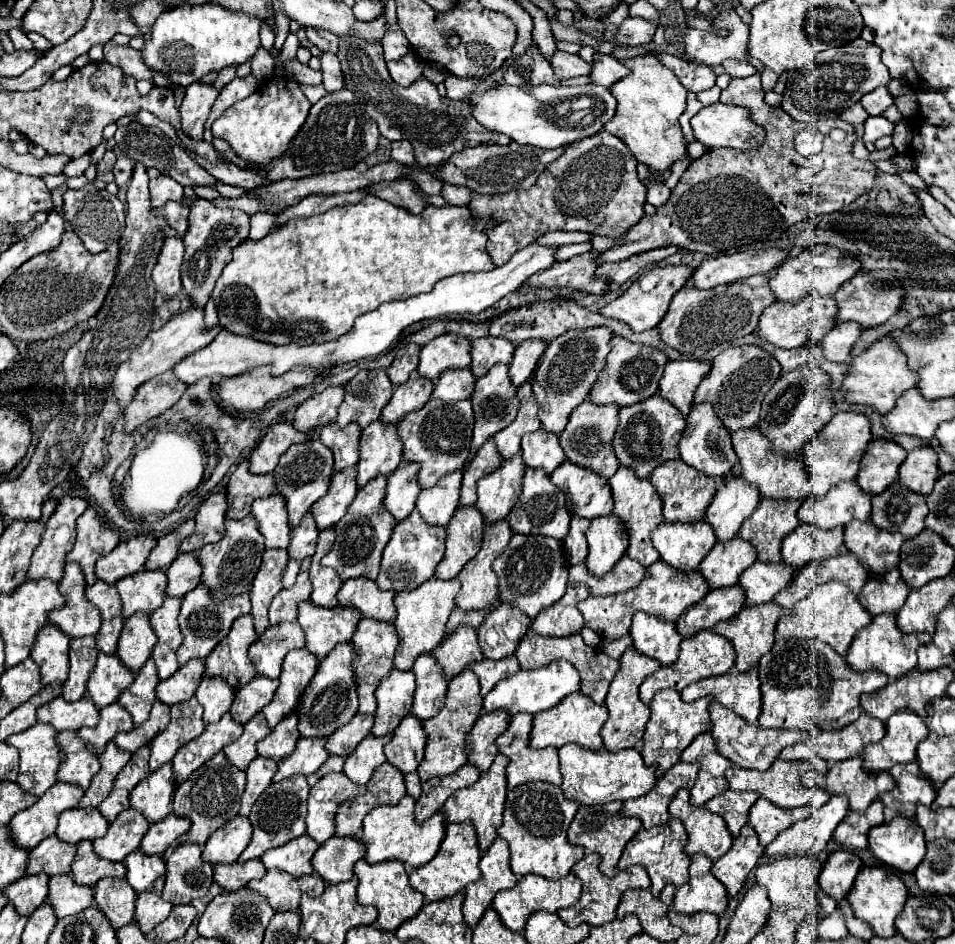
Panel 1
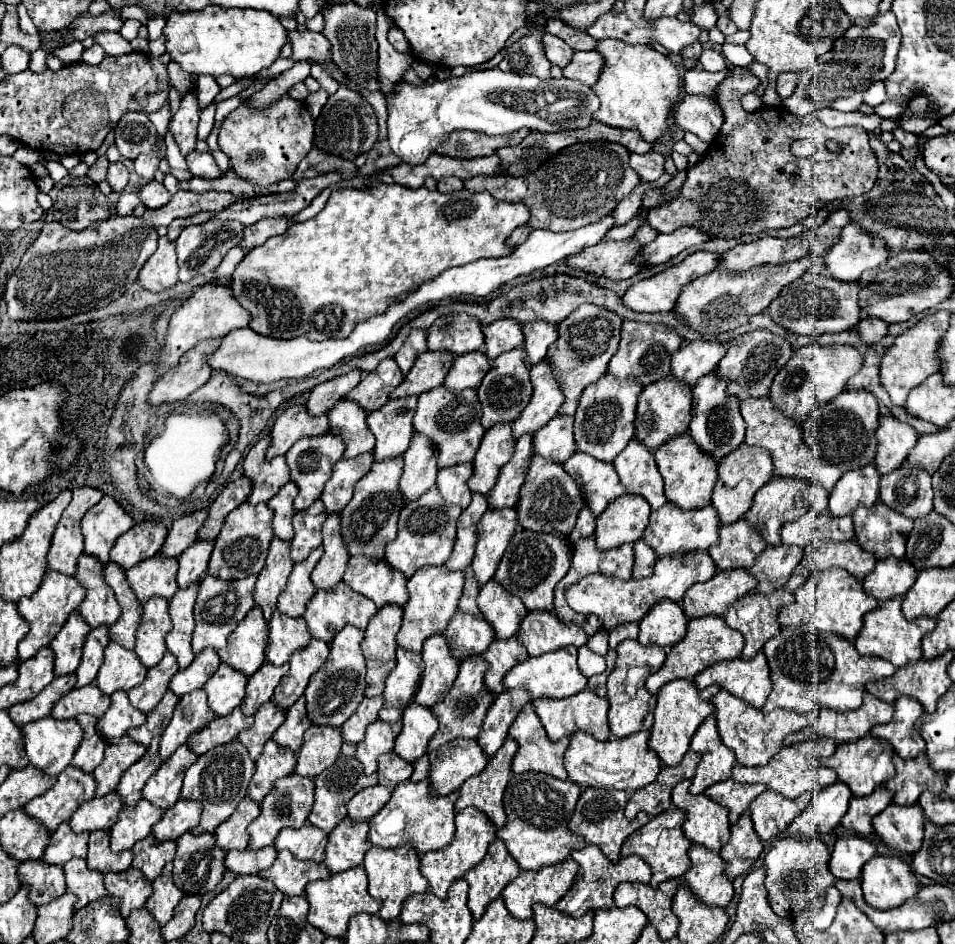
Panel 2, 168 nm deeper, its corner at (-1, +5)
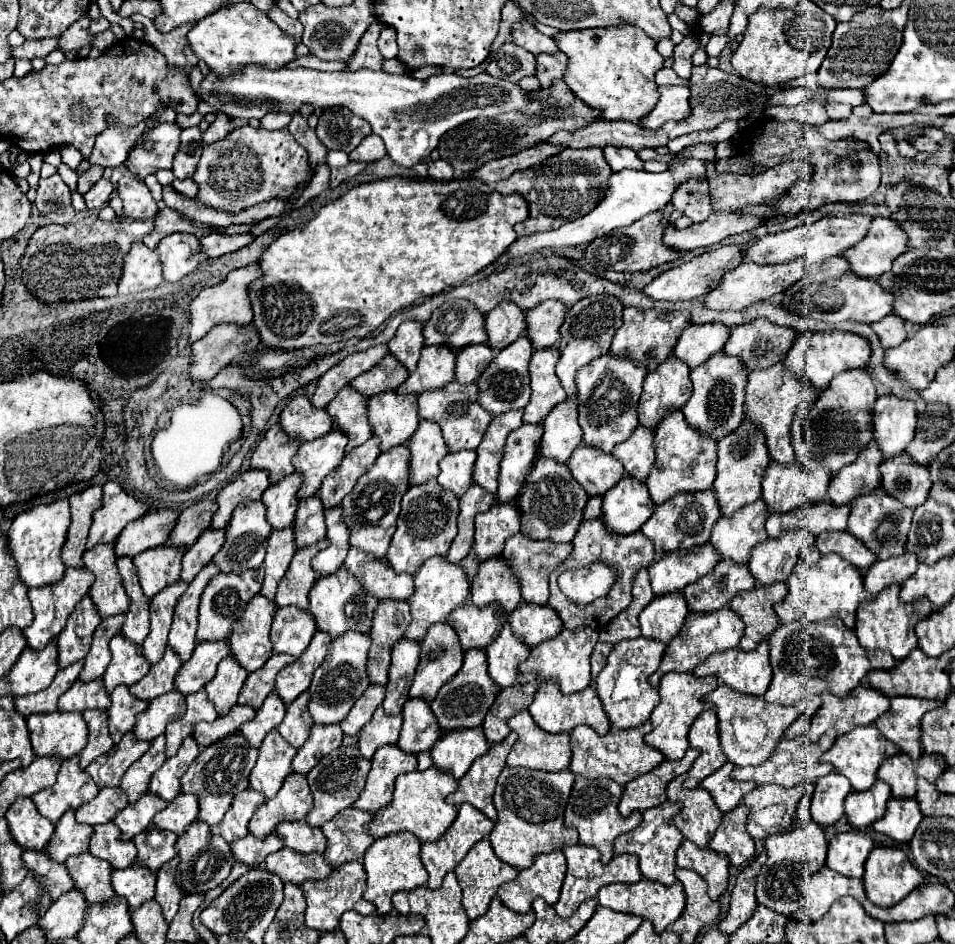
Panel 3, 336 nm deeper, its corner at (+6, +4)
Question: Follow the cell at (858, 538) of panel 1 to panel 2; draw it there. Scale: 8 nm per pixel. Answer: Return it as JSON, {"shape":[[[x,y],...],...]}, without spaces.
{"shape":[[[876,503],[872,507],[858,507],[854,511],[854,539],[876,559],[904,557],[906,539],[912,525],[912,519],[900,515],[884,503]]]}

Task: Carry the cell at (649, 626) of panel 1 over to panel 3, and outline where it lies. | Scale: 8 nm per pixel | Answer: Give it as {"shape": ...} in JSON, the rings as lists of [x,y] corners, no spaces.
{"shape":[[[681,592],[655,596],[641,612],[641,632],[645,638],[655,638],[669,644],[679,634],[687,614],[687,602]]]}

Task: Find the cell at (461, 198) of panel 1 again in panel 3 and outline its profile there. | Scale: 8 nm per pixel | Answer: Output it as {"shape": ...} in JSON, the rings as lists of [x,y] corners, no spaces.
{"shape":[[[445,160],[429,162],[429,178],[435,182],[451,182],[453,180],[453,168]]]}

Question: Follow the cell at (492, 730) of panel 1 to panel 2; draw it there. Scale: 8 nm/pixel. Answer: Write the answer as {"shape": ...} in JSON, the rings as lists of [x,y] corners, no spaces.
{"shape":[[[506,689],[494,699],[478,735],[478,743],[488,757],[492,757],[502,747],[508,735],[508,727],[512,725],[520,709],[530,701],[532,697],[526,689]]]}

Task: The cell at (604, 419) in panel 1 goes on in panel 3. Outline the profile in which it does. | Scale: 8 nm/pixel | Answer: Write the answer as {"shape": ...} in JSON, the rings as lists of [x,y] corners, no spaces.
{"shape":[[[605,354],[583,366],[577,374],[577,402],[579,402],[579,426],[583,430],[583,444],[611,452],[619,442],[627,440],[637,422],[637,402],[641,386],[647,376],[645,368],[635,366],[629,360]]]}

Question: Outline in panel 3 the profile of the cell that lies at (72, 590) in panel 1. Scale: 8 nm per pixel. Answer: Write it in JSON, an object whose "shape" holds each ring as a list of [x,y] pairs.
{"shape":[[[99,544],[83,554],[85,568],[95,576],[89,596],[101,618],[121,614],[129,608],[129,600],[119,580],[115,560],[117,556],[113,544]]]}

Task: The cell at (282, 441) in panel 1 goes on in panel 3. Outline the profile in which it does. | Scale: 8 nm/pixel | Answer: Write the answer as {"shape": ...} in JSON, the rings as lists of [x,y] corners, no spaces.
{"shape":[[[295,396],[281,410],[279,426],[289,440],[299,438],[301,442],[309,442],[325,436],[333,428],[333,420],[325,410],[313,408],[307,396]]]}

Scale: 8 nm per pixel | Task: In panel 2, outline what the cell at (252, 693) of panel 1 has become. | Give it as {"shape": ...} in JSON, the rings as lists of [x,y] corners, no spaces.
{"shape":[[[264,663],[264,665],[248,679],[246,697],[244,697],[242,705],[240,705],[242,713],[254,715],[256,709],[258,709],[262,703],[270,701],[276,685],[280,683],[282,675],[286,675],[286,673],[288,673],[288,663],[284,663],[284,665],[280,665],[280,667],[270,665],[270,663],[268,663],[268,665]]]}

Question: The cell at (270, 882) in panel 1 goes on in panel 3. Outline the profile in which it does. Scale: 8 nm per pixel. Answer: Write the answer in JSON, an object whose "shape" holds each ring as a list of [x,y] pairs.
{"shape":[[[281,848],[265,858],[265,868],[277,874],[285,884],[295,882],[301,886],[307,880],[325,880],[331,868],[321,854],[299,854],[289,848]]]}

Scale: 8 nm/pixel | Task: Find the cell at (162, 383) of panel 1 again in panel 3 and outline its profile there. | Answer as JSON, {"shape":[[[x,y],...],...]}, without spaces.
{"shape":[[[235,324],[215,326],[215,330],[205,334],[199,342],[193,342],[189,378],[193,382],[211,380],[237,356],[257,350],[259,342],[261,340],[253,324],[245,328],[239,328]]]}

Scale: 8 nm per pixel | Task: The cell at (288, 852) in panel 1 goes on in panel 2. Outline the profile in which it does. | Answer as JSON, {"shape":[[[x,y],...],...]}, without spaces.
{"shape":[[[306,823],[300,829],[282,829],[276,837],[274,847],[278,851],[288,849],[298,859],[324,861],[324,849],[328,843],[328,835],[318,831],[314,825]]]}

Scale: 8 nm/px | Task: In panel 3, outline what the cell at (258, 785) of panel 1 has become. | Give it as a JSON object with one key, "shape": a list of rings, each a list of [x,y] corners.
{"shape":[[[271,730],[259,748],[257,764],[251,770],[251,788],[265,794],[265,798],[275,796],[283,786],[283,780],[291,774],[291,760],[295,754],[297,750],[285,742],[277,730]]]}

